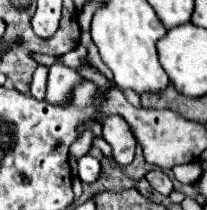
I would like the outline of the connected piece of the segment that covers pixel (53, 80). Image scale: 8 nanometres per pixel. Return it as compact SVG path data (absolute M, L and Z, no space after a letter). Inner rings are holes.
M56 61L50 67L50 75L48 75L48 89L46 89L46 99L48 103L56 103L56 105L66 105L70 101L70 93L76 87L76 83L80 83L82 77L78 71L66 67L64 63Z

